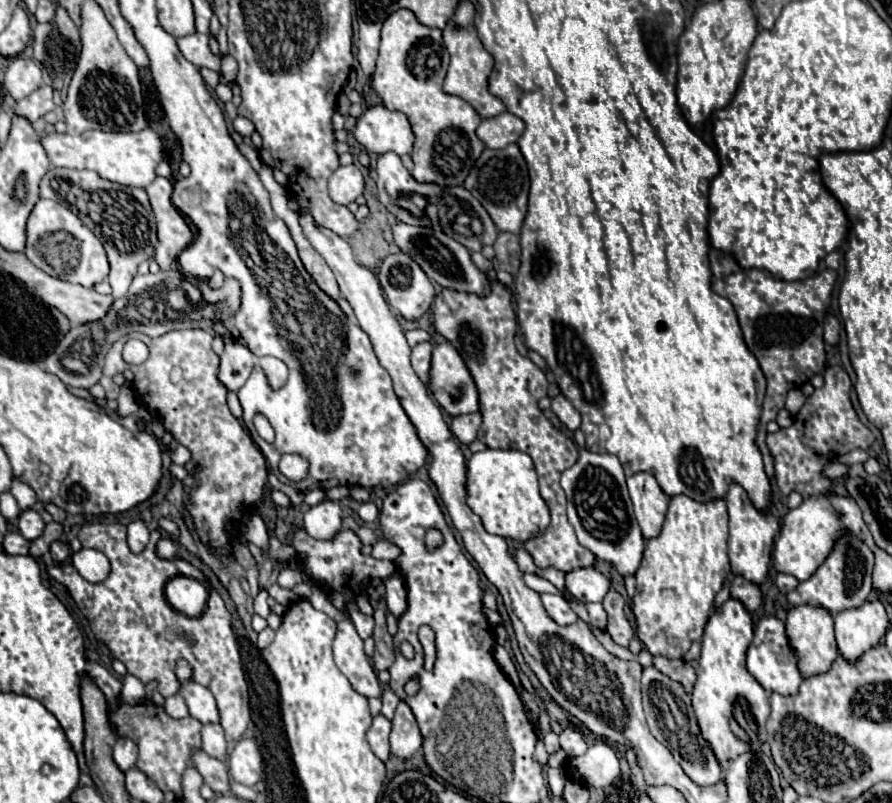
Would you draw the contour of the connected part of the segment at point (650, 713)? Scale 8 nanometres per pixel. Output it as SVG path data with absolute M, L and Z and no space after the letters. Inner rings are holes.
M651 666L651 668L643 668L641 692L643 692L643 708L647 714L647 724L651 728L651 734L671 750L675 760L681 764L681 768L693 782L701 786L717 784L721 780L721 766L709 744L699 734L699 726L691 708L691 696L683 690L683 686Z

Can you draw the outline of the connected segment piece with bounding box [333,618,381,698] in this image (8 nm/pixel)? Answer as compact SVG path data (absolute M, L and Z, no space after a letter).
M349 618L345 622L339 622L337 626L337 636L333 640L333 656L337 668L349 678L353 690L367 698L381 694L379 680L369 664L367 654L363 652L363 640L359 638Z

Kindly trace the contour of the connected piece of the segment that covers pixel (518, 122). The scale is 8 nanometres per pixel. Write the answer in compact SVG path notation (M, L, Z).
M503 112L499 116L481 120L477 128L477 136L485 142L487 148L499 150L503 146L517 142L523 130L525 130L525 122L521 118L517 118L511 112Z

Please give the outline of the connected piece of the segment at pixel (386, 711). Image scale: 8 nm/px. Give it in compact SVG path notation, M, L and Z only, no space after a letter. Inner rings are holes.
M385 688L383 690L383 694L381 694L381 702L383 702L383 708L381 708L381 714L385 716L385 718L393 718L393 712L395 712L395 708L397 708L397 704L399 704L399 698L397 698L397 694L391 690L391 688Z

